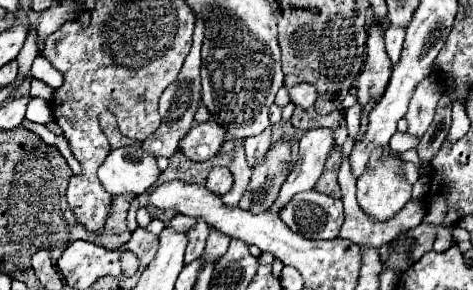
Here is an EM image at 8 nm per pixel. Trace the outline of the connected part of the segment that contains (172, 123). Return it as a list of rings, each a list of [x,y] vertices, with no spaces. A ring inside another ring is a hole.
[[[198,16],[196,18],[196,26],[194,26],[194,44],[192,50],[180,70],[180,76],[176,78],[176,82],[172,82],[170,88],[166,88],[160,96],[160,114],[168,114],[168,120],[162,122],[162,126],[142,142],[142,150],[146,150],[150,156],[154,158],[172,158],[172,154],[178,150],[178,144],[182,140],[182,134],[186,134],[192,128],[192,120],[194,120],[194,112],[200,104],[202,98],[202,88],[200,88],[200,48],[202,48],[202,40],[206,34],[206,22],[202,22],[204,18]]]

